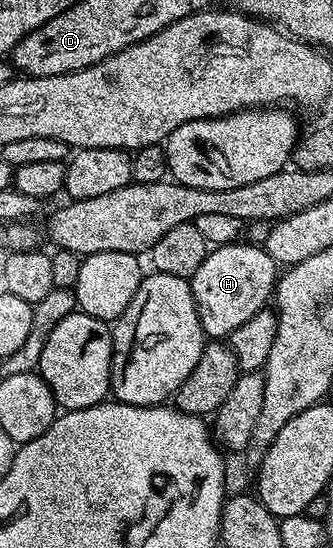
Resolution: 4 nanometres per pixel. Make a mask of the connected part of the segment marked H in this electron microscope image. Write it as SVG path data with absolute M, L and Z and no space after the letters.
M238 242L223 244L210 250L203 258L203 266L199 266L199 270L195 270L195 274L191 277L193 301L197 303L199 322L203 326L206 337L227 338L235 330L239 330L239 326L243 326L243 322L247 322L247 318L251 318L253 312L270 303L278 279L279 266L271 258L271 254L265 252L264 247L248 242Z

